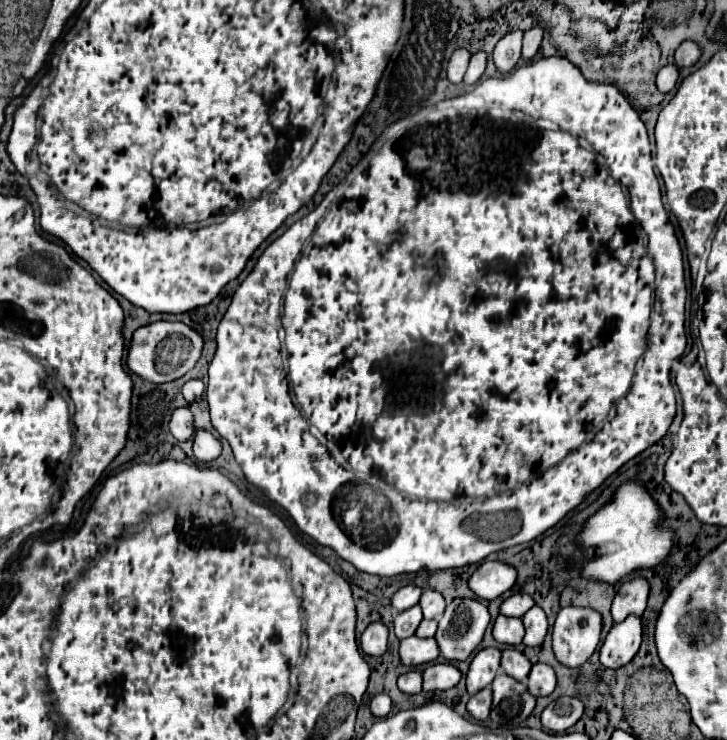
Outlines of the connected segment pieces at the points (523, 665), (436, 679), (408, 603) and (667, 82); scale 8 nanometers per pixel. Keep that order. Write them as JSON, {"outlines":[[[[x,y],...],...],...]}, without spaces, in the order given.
{"outlines":[[[[508,648],[508,650],[502,652],[500,668],[502,668],[502,672],[508,674],[510,678],[514,678],[514,680],[518,680],[518,682],[526,682],[532,664],[530,664],[530,660],[528,660],[522,652]]],[[[444,662],[444,664],[430,664],[424,670],[424,692],[436,692],[436,690],[450,690],[460,682],[462,674],[456,666]]],[[[408,584],[408,586],[400,588],[400,590],[390,598],[390,606],[394,608],[394,612],[404,612],[406,608],[412,608],[412,606],[418,604],[420,594],[422,594],[422,590],[420,590],[418,586]]],[[[664,66],[656,76],[656,88],[660,92],[670,92],[678,82],[678,68],[676,66]]]]}

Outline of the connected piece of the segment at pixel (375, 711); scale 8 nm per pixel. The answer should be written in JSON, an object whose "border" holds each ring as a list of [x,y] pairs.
{"border":[[[378,694],[370,702],[370,712],[376,718],[386,718],[390,708],[392,708],[392,702],[390,702],[390,696],[386,696],[386,694]]]}

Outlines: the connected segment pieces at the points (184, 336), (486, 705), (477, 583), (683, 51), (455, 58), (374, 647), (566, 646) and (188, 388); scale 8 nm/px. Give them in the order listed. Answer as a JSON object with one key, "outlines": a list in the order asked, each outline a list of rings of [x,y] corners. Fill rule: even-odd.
{"outlines":[[[[162,320],[162,322],[142,326],[134,332],[132,346],[128,352],[128,368],[144,380],[150,380],[154,384],[164,384],[164,382],[178,380],[186,372],[190,372],[200,360],[202,350],[204,350],[204,338],[192,326],[184,322]]],[[[480,690],[478,694],[474,694],[468,702],[468,714],[472,718],[476,718],[478,722],[484,722],[490,714],[490,704],[492,704],[492,690]]],[[[484,562],[470,576],[470,590],[484,600],[494,600],[510,590],[516,582],[516,570],[504,562]]],[[[682,42],[674,54],[674,62],[678,68],[684,68],[684,66],[692,66],[696,60],[700,58],[700,48],[696,42]]],[[[460,48],[452,54],[450,62],[448,62],[448,80],[454,84],[460,84],[464,78],[464,72],[468,68],[468,60],[470,60],[470,52]]],[[[374,622],[362,634],[360,646],[368,656],[382,656],[386,652],[386,638],[388,638],[388,628],[382,622]]],[[[574,606],[562,608],[552,634],[552,650],[556,660],[568,668],[580,668],[596,650],[600,630],[602,618],[598,618],[594,610]]],[[[188,380],[184,386],[182,386],[182,394],[188,402],[196,402],[200,400],[200,396],[204,394],[204,384],[202,380]]]]}

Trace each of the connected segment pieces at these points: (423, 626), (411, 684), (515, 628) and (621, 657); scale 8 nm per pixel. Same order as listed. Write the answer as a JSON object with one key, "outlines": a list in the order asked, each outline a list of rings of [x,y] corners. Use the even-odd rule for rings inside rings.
{"outlines":[[[[422,620],[418,630],[416,630],[416,636],[418,638],[432,638],[436,634],[436,620]]],[[[410,670],[398,678],[398,688],[404,694],[420,694],[422,692],[422,674],[416,670]]],[[[498,616],[492,628],[494,640],[500,644],[508,644],[508,646],[518,646],[524,638],[524,626],[520,618],[506,618],[506,616]]],[[[630,616],[624,622],[614,624],[600,648],[602,666],[610,670],[618,670],[626,666],[636,656],[640,642],[642,642],[640,618]]]]}

